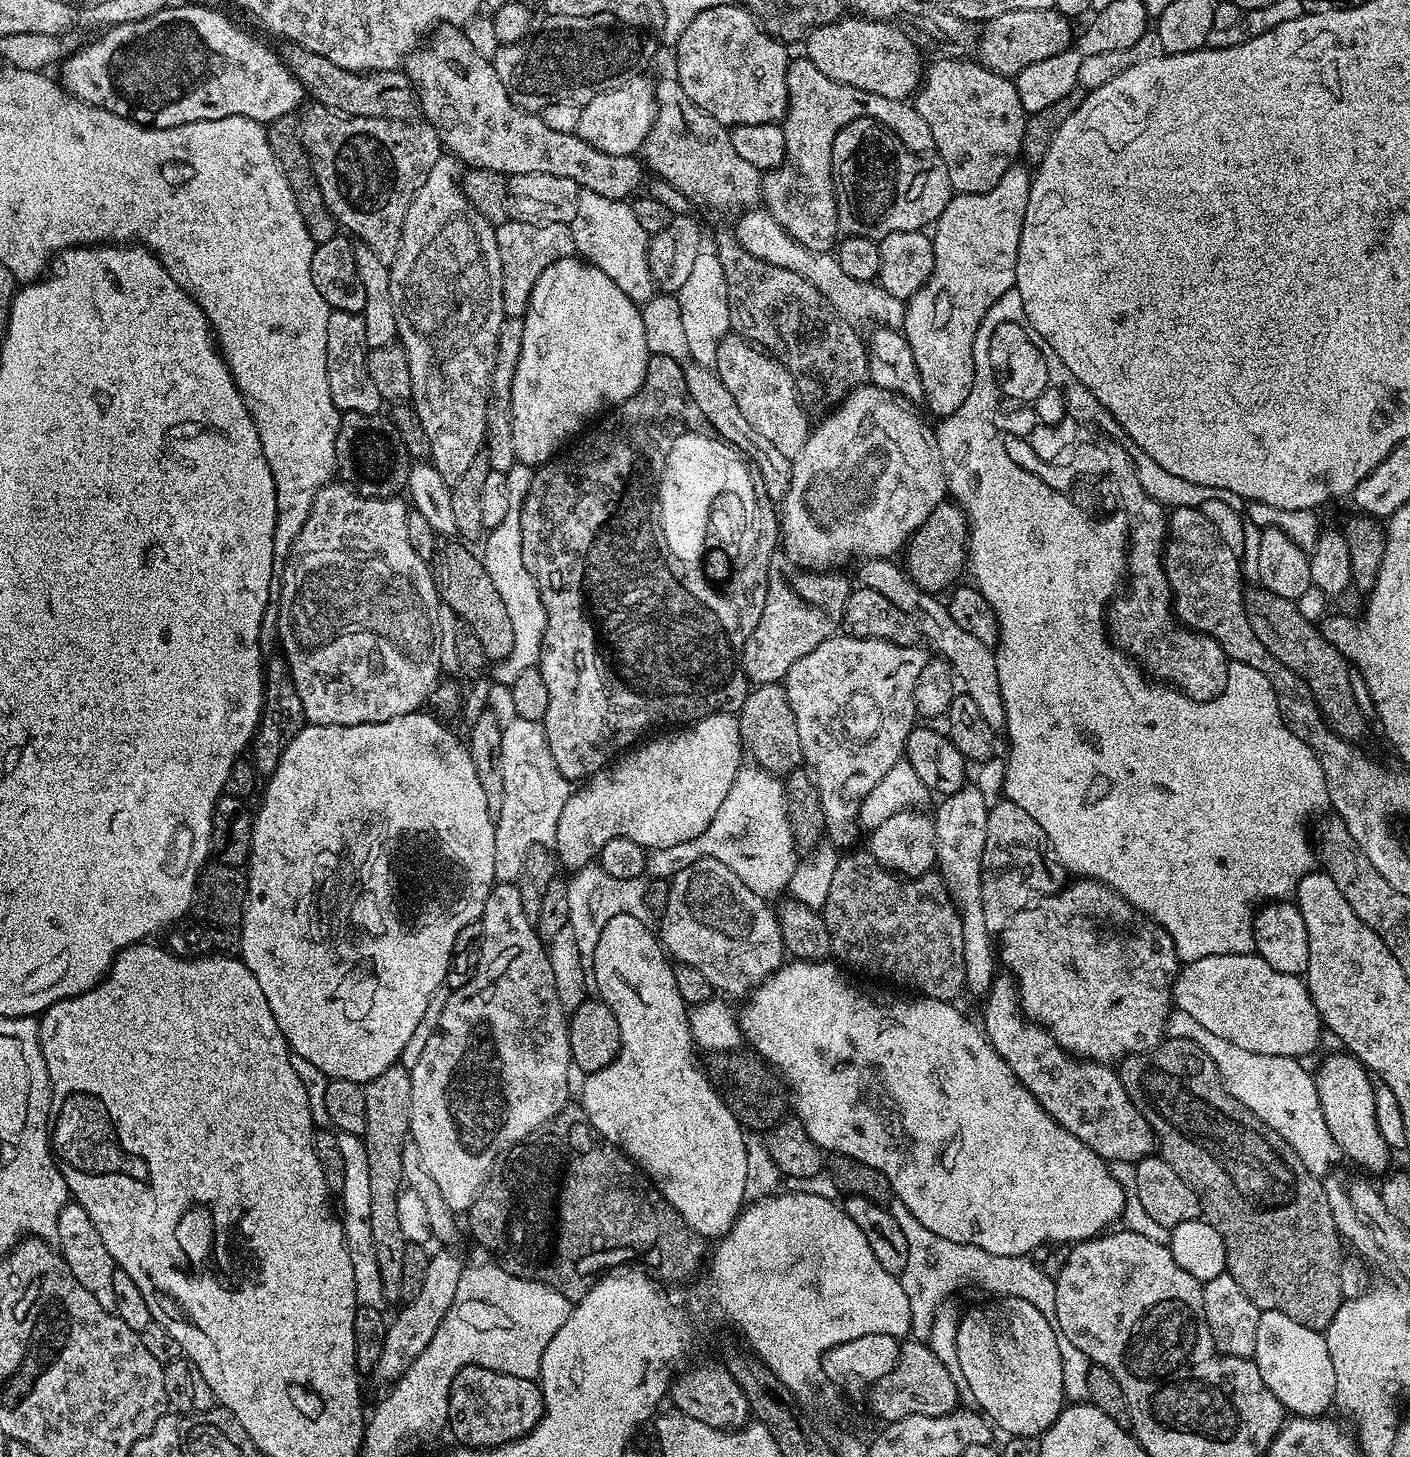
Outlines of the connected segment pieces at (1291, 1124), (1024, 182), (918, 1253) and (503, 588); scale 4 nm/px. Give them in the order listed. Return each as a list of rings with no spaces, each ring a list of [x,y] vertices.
[[[1175,1010],[1169,1011],[1166,1032],[1173,1040],[1189,1040],[1198,1045],[1214,1062],[1225,1090],[1234,1094],[1246,1110],[1266,1122],[1274,1134],[1282,1134],[1282,1138],[1290,1142],[1294,1154],[1302,1158],[1302,1166],[1306,1166],[1310,1174],[1327,1177],[1332,1163],[1341,1159],[1342,1153],[1326,1126],[1313,1073],[1308,1073],[1297,1057],[1254,1054],[1254,1050],[1242,1050],[1242,1046],[1234,1046],[1234,1042],[1226,1042],[1226,1038],[1218,1038],[1218,1034],[1206,1030],[1206,1026],[1190,1018],[1190,1014]]]
[[[1013,166],[1010,170],[1006,170],[1006,174],[1000,179],[998,186],[994,186],[989,192],[974,194],[973,196],[953,195],[952,200],[946,206],[946,210],[942,210],[942,214],[936,219],[934,231],[931,233],[932,245],[934,246],[934,270],[932,276],[904,305],[904,327],[902,331],[904,337],[908,340],[910,350],[914,354],[914,366],[918,366],[918,374],[922,378],[922,386],[924,387],[923,403],[928,404],[929,410],[936,415],[936,418],[954,414],[958,410],[958,406],[962,406],[962,402],[966,402],[966,398],[970,398],[970,390],[974,386],[974,338],[980,333],[982,320],[986,318],[990,306],[994,306],[994,302],[998,302],[998,298],[1002,298],[1002,294],[1013,291],[1016,287],[1018,242],[1022,238],[1022,222],[1026,222],[1026,202],[1030,202],[1033,178],[1033,173],[1027,167],[1024,167],[1025,169],[1020,167]]]
[[[896,1202],[891,1205],[890,1211],[894,1222],[898,1222],[898,1227],[902,1234],[906,1234],[906,1270],[900,1273],[898,1279],[902,1290],[906,1290],[906,1302],[910,1302],[910,1329],[911,1339],[923,1341],[930,1327],[930,1321],[937,1308],[945,1303],[944,1296],[948,1295],[960,1282],[969,1280],[972,1284],[977,1284],[980,1288],[992,1292],[993,1297],[1022,1298],[1022,1302],[1030,1302],[1046,1322],[1055,1325],[1056,1322],[1056,1282],[1051,1275],[1047,1276],[1043,1272],[1041,1265],[1028,1256],[1011,1256],[1010,1254],[990,1254],[990,1250],[982,1250],[982,1246],[973,1244],[963,1244],[962,1242],[950,1242],[950,1238],[942,1238],[942,1234],[934,1234],[906,1210],[906,1206]]]
[[[512,510],[504,517],[501,524],[491,529],[483,537],[484,552],[482,559],[486,574],[494,578],[494,590],[502,597],[502,603],[506,606],[506,614],[510,618],[510,626],[514,630],[514,646],[510,646],[510,654],[506,658],[495,661],[491,665],[491,679],[497,684],[511,685],[518,674],[527,668],[535,668],[540,663],[540,649],[544,643],[544,627],[546,626],[546,614],[542,606],[542,600],[538,594],[536,583],[530,578],[526,570],[526,562],[522,562],[522,526],[521,514],[518,510]]]

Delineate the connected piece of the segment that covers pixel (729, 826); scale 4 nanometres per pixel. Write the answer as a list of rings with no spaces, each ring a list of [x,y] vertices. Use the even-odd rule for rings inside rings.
[[[741,767],[722,806],[718,806],[718,814],[714,814],[714,822],[710,822],[698,838],[678,844],[680,848],[670,846],[672,852],[659,849],[664,854],[663,858],[658,850],[653,851],[646,864],[647,871],[660,874],[666,864],[682,870],[690,866],[690,862],[705,856],[722,862],[722,866],[730,866],[730,870],[734,870],[734,874],[738,874],[738,878],[742,878],[742,882],[746,882],[746,886],[750,886],[750,890],[759,896],[772,898],[775,892],[783,893],[798,863],[796,839],[792,837],[786,810],[784,780],[762,768]]]

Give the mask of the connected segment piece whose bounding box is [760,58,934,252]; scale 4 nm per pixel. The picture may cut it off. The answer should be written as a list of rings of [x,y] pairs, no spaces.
[[[807,58],[793,59],[789,63],[786,90],[788,113],[782,121],[786,138],[784,162],[763,173],[760,190],[768,194],[772,188],[772,201],[766,204],[766,211],[790,238],[800,242],[806,250],[832,252],[837,247],[840,232],[840,219],[836,217],[836,182],[832,179],[832,151],[838,130],[865,116],[891,128],[910,151],[928,154],[934,148],[930,126],[926,126],[926,118],[922,118],[911,103],[846,86],[822,74]]]

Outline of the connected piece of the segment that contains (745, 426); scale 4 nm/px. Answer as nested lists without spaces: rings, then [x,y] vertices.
[[[688,362],[684,364],[684,377],[686,378],[686,390],[690,390],[690,398],[694,398],[694,406],[698,406],[698,410],[702,410],[706,422],[710,422],[710,426],[714,426],[714,430],[720,435],[721,440],[735,448],[745,461],[750,462],[755,475],[762,481],[763,491],[764,488],[768,491],[769,498],[773,502],[783,500],[784,492],[788,488],[789,457],[778,454],[778,450],[774,450],[772,443],[763,434],[758,434],[758,430],[754,430],[754,426],[750,426],[750,422],[746,422],[742,410],[738,410],[738,402],[734,402],[734,394],[730,394],[730,390],[726,390],[722,378],[712,368]]]

